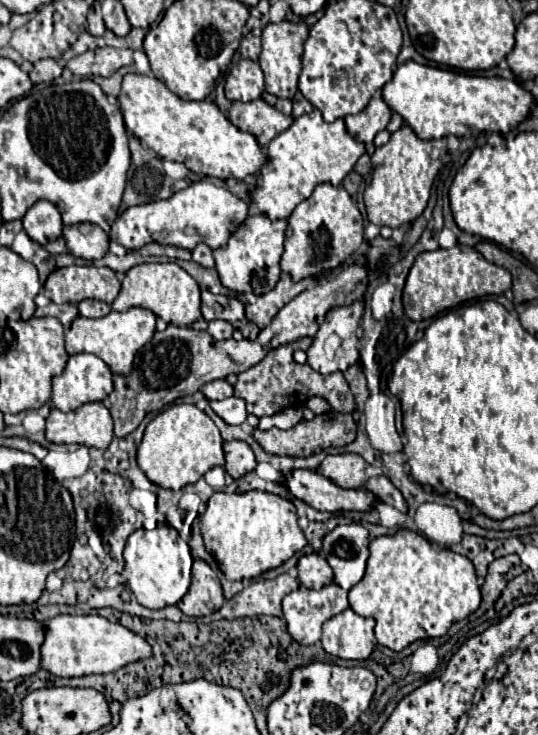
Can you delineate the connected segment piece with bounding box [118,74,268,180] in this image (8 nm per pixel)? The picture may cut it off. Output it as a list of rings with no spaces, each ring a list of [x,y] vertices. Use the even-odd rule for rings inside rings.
[[[124,76],[118,102],[122,106],[124,124],[134,136],[144,140],[164,160],[182,162],[184,158],[186,168],[198,176],[222,180],[246,180],[248,176],[258,178],[268,160],[268,154],[256,138],[236,128],[214,102],[186,102],[172,94],[154,76]]]

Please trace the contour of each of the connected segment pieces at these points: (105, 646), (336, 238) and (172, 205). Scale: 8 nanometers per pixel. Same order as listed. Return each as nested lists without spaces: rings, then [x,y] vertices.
[[[56,616],[44,624],[44,642],[40,646],[40,666],[52,676],[88,676],[114,672],[130,662],[148,658],[150,644],[138,634],[114,624],[102,616]]]
[[[320,184],[312,192],[308,200],[296,206],[296,210],[288,218],[284,256],[280,266],[294,280],[302,280],[306,276],[314,276],[316,272],[332,268],[336,274],[342,264],[346,264],[354,250],[364,242],[364,224],[362,214],[352,200],[352,196],[342,186]]]
[[[200,180],[192,182],[186,190],[172,194],[172,198],[168,200],[128,208],[128,212],[118,216],[112,224],[112,236],[116,236],[116,242],[128,248],[140,248],[148,242],[172,244],[188,250],[192,250],[200,242],[208,244],[210,248],[222,248],[232,232],[236,232],[236,228],[246,220],[248,212],[250,206],[230,190]]]

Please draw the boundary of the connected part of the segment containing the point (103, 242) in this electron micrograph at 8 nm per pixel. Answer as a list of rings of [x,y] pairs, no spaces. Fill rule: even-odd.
[[[90,222],[70,224],[64,228],[66,246],[72,256],[84,260],[98,260],[108,252],[108,236],[106,232]]]

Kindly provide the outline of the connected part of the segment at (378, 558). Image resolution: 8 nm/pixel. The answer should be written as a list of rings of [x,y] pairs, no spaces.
[[[398,530],[392,536],[380,536],[370,542],[370,558],[364,578],[350,590],[350,608],[358,616],[370,616],[376,620],[376,640],[390,650],[404,650],[416,640],[444,636],[448,628],[472,614],[480,606],[480,588],[476,584],[476,572],[464,556],[432,544],[418,532]]]

